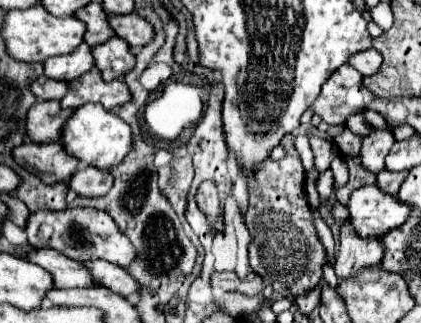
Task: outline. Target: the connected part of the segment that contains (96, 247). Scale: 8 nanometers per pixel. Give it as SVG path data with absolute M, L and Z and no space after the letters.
M67 207L59 213L51 211L35 211L27 219L27 239L35 249L45 249L51 247L63 255L67 255L73 261L85 263L85 261L95 261L95 259L105 259L111 261L119 267L131 265L135 259L135 247L131 241L127 241L127 235L121 233L121 229L115 225L109 213L103 213L99 209L91 207Z

